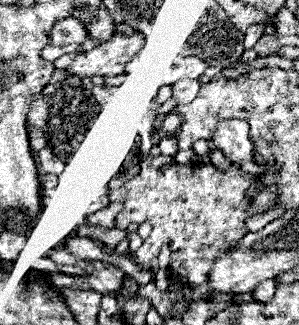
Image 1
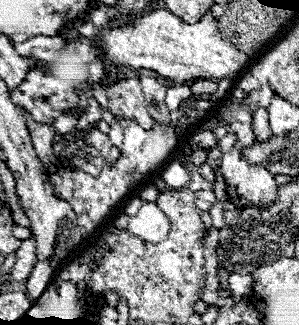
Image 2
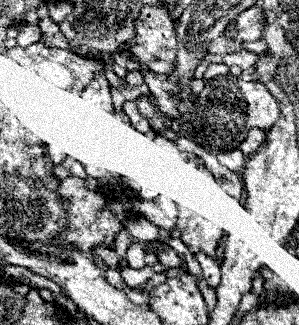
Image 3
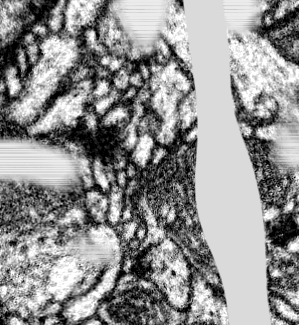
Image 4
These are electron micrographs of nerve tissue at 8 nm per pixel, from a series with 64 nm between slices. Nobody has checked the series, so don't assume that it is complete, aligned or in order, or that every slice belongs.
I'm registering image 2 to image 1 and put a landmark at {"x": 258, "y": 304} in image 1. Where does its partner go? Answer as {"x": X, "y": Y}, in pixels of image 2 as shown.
{"x": 11, "y": 224}

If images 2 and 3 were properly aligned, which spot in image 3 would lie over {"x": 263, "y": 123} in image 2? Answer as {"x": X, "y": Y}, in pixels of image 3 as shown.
{"x": 224, "y": 45}

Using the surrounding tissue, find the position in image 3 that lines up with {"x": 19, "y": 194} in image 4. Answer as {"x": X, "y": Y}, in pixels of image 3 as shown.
{"x": 16, "y": 202}

